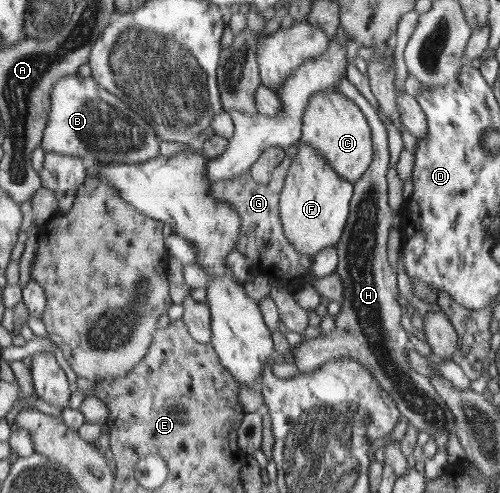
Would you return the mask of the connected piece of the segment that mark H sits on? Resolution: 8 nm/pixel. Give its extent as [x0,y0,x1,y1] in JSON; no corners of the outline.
[291,77,455,449]

